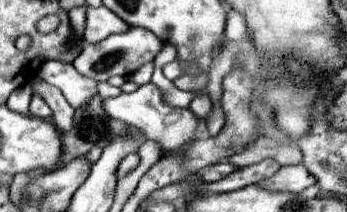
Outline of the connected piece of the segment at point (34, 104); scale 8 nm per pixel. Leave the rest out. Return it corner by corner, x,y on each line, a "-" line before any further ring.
38,94
32,96
32,102
30,102
30,116
36,116
36,118
50,118
50,108
48,108
48,104
46,104

